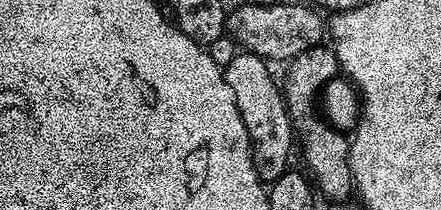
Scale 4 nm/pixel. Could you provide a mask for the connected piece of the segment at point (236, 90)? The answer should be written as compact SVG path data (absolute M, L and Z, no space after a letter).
M239 53L224 69L228 89L232 89L232 97L236 97L236 109L240 117L244 117L244 129L248 129L254 168L267 185L278 180L291 166L290 150L296 147L296 132L286 108L286 96L270 67L259 55Z

